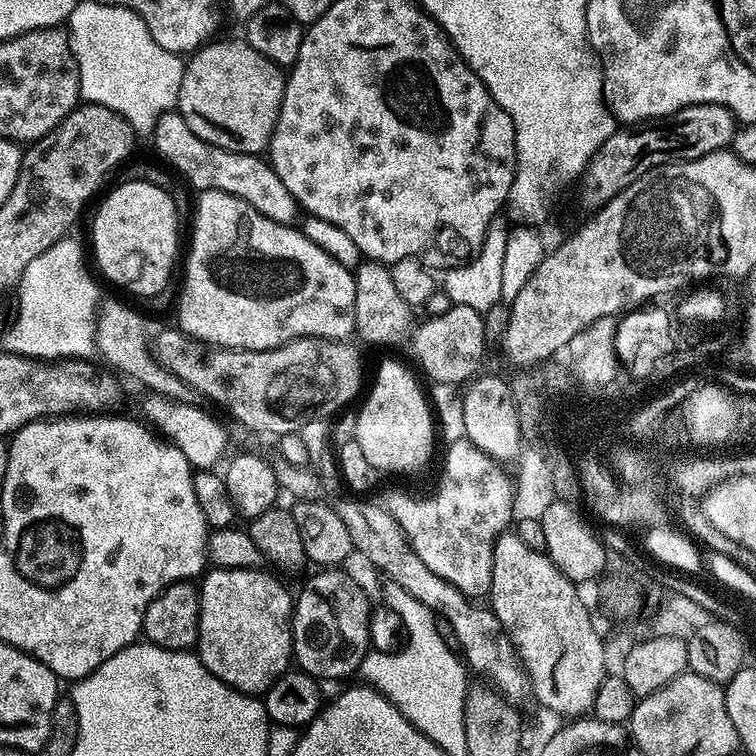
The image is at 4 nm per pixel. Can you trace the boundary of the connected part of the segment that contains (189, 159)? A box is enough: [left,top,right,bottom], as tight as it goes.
[150,110,302,226]

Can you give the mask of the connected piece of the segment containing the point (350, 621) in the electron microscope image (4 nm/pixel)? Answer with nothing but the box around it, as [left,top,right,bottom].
[292,570,373,681]

